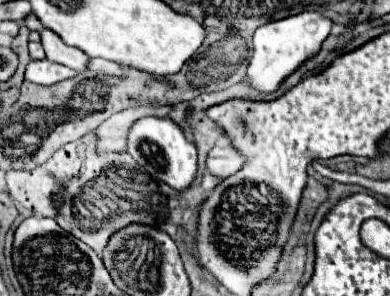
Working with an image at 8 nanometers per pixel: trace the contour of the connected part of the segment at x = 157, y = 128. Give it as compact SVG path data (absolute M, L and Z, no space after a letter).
M141 117L127 133L127 153L155 179L165 181L173 189L187 189L197 171L197 149L187 133L171 117Z

